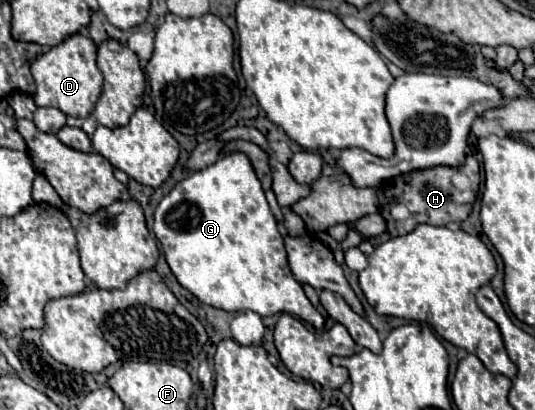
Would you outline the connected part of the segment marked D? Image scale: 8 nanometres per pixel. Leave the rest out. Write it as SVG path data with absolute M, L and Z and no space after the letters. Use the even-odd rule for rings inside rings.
M74 33L60 45L48 49L32 61L32 77L36 81L34 103L40 107L58 107L66 115L88 117L102 93L102 71L96 65L96 45L86 33Z

